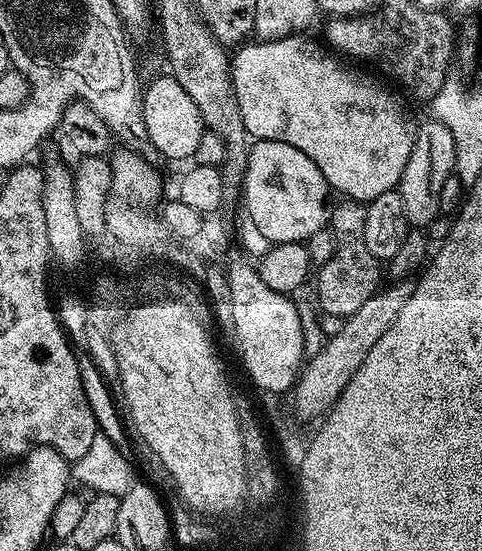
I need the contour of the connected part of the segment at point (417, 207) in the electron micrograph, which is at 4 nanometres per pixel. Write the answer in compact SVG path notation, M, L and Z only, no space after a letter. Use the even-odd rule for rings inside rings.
M426 119L421 126L416 126L411 147L411 159L407 159L407 167L403 167L399 192L403 199L405 220L413 227L425 227L439 217L439 190L449 177L454 176L455 142L451 132L443 123L434 119Z

